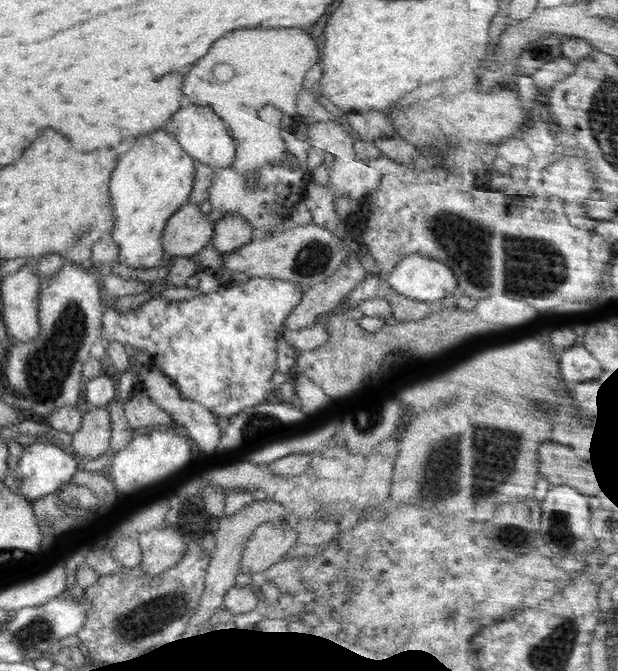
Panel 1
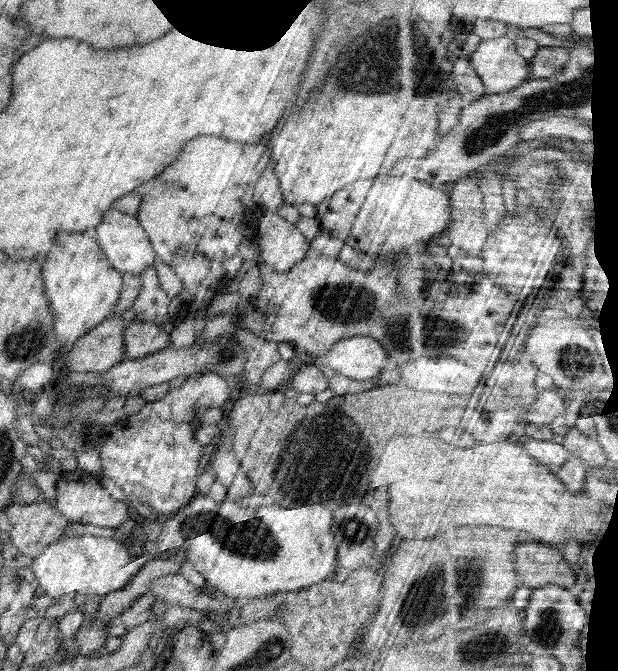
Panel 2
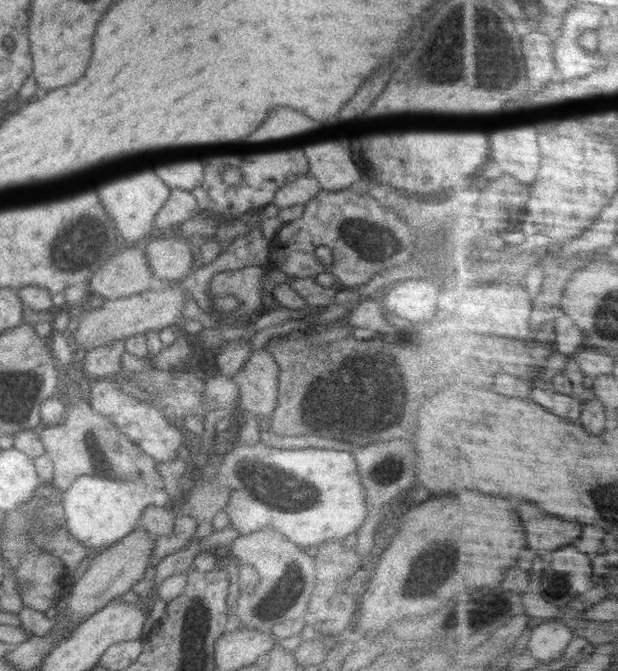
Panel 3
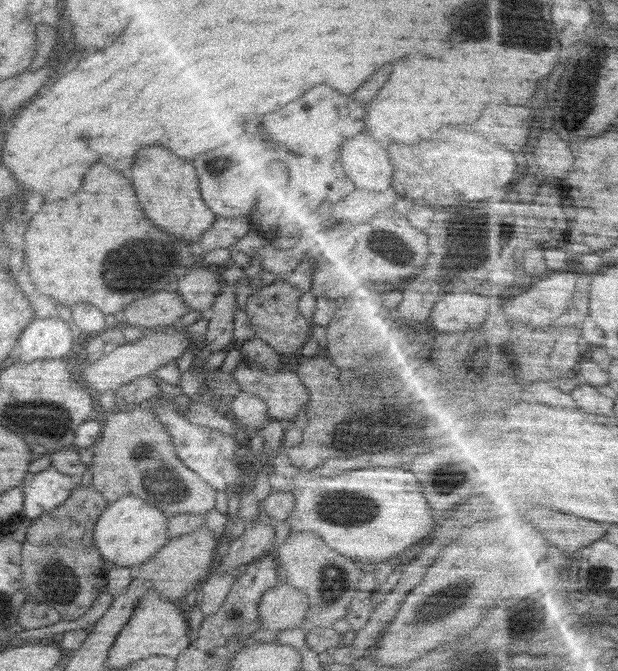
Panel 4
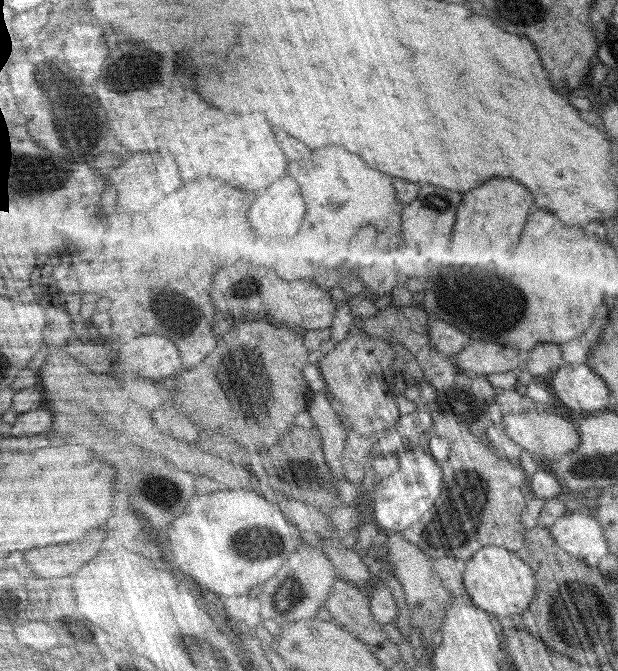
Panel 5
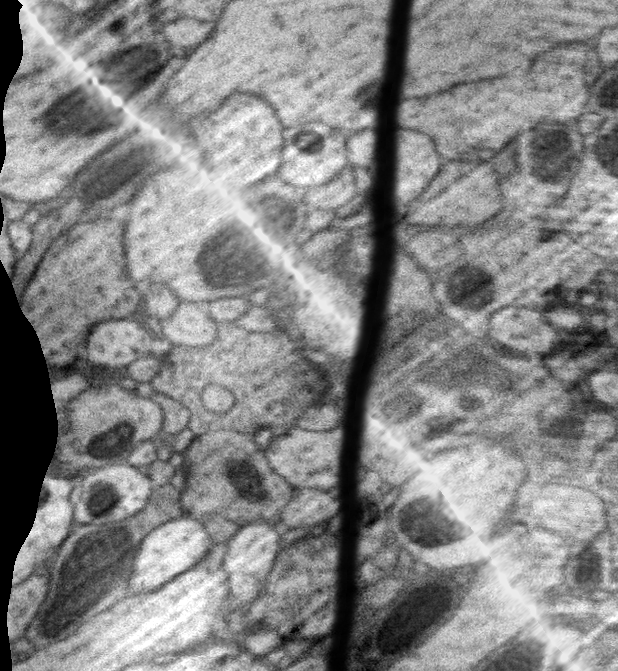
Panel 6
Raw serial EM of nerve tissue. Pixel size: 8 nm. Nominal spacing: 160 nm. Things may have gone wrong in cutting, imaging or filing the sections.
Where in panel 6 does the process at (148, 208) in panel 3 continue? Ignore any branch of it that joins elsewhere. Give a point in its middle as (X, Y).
(246, 140)

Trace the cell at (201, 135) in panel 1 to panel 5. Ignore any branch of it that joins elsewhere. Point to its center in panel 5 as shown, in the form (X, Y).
(427, 225)

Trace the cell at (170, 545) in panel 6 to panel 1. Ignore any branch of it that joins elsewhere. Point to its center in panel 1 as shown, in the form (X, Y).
(152, 466)

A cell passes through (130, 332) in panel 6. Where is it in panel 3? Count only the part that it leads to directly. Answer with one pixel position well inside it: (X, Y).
(4, 313)

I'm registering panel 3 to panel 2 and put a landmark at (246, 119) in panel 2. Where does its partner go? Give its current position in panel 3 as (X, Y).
(306, 89)

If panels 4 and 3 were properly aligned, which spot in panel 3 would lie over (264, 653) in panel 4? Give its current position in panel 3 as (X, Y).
(224, 643)

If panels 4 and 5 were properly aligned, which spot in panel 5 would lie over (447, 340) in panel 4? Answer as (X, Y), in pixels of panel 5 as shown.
(174, 380)

